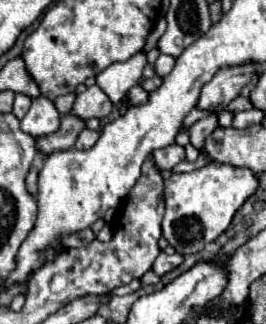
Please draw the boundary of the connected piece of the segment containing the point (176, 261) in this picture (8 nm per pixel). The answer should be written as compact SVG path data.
M161 252L161 254L155 258L155 262L153 262L153 272L155 272L157 276L163 276L163 274L167 274L169 270L177 268L181 262L183 262L183 256L181 256L181 254L169 256L169 254Z

